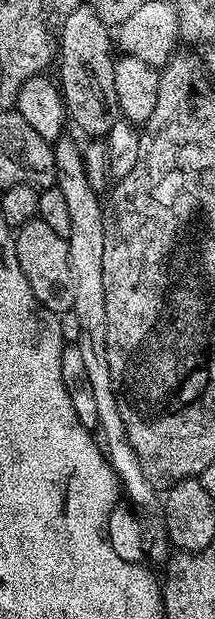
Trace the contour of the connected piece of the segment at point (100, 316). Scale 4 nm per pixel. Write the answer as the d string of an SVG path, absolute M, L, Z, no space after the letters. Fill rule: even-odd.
M62 136L53 145L53 154L57 164L57 184L55 188L63 191L69 214L71 214L71 235L69 236L69 258L71 259L71 275L75 279L75 303L73 310L79 315L80 330L82 332L79 344L83 351L84 365L91 388L95 394L95 404L99 410L97 429L103 442L105 456L109 458L111 467L117 472L124 496L137 509L114 509L109 517L109 542L124 561L138 563L164 562L171 553L171 542L165 532L164 520L153 509L155 491L147 483L143 471L139 467L139 459L127 439L123 427L123 415L119 415L119 403L113 390L111 367L107 363L107 303L103 291L103 201L98 190L88 181L85 170L85 155L82 146L77 146L69 138ZM141 509L149 509L144 513Z

